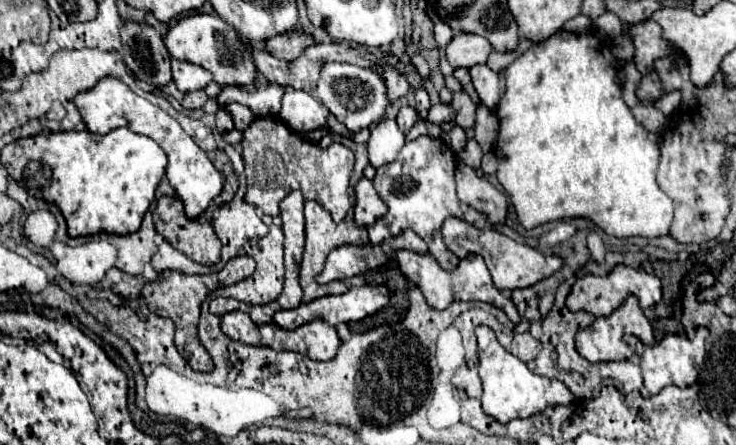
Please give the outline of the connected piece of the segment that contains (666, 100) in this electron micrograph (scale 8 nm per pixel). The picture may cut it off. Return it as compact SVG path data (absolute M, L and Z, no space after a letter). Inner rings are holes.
M672 91L671 93L665 94L663 97L659 98L653 105L660 109L664 115L669 117L675 112L675 109L679 108L679 103L681 101L681 92L680 91Z

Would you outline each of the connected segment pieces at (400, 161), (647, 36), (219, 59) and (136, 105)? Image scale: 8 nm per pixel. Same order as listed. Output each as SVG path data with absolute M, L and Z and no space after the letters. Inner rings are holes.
M421 135L415 141L409 141L399 151L395 161L377 169L373 179L377 193L389 207L389 213L369 229L369 241L379 245L389 237L403 233L405 229L413 229L429 245L429 253L437 259L437 263L445 271L455 271L459 257L447 249L441 235L441 225L447 217L463 217L463 207L455 191L455 167L455 153L441 139Z
M651 19L637 23L635 27L629 27L629 35L635 45L633 63L639 69L639 73L653 71L653 61L659 57L665 57L671 49L671 45L667 41L663 41L659 25Z
M191 15L181 19L175 27L169 29L165 35L165 47L173 59L191 61L195 65L205 67L213 73L215 81L223 87L227 85L251 85L255 79L255 65L251 61L251 55L247 53L247 47L241 43L241 37L235 33L231 25L227 25L217 15Z
M115 77L101 79L95 85L95 89L91 89L87 93L79 93L79 97L75 97L75 105L79 107L79 113L91 133L107 135L111 129L127 127L133 133L147 135L149 139L157 141L169 157L165 175L167 175L171 187L175 189L177 197L183 201L187 217L191 217L191 219L199 217L209 207L209 203L221 193L221 189L225 185L225 177L215 169L215 165L207 157L207 153L181 129L181 125L171 115L167 115L157 105L153 105L147 99L133 93L121 79L115 79Z

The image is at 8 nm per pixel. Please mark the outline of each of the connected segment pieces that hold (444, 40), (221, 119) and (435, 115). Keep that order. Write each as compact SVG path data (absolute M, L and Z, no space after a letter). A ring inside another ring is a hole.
M437 23L435 25L435 41L439 43L439 47L445 47L453 37L453 31L445 25L445 23Z
M219 109L215 117L217 117L217 131L219 131L219 133L225 135L225 133L229 133L229 131L233 129L233 121L231 121L231 115L229 115L227 111Z
M437 103L429 109L429 115L427 119L431 123L437 123L437 125L445 125L445 123L453 123L455 121L455 111L451 105L443 105L443 103Z

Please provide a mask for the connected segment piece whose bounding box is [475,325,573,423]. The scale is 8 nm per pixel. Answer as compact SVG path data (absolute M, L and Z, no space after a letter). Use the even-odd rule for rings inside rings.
M479 325L475 329L475 335L479 341L479 377L483 383L481 403L487 415L497 419L499 423L509 423L513 419L529 419L541 413L547 405L571 405L573 403L573 393L561 381L531 373L519 357L511 355L499 345L495 333L489 327Z

